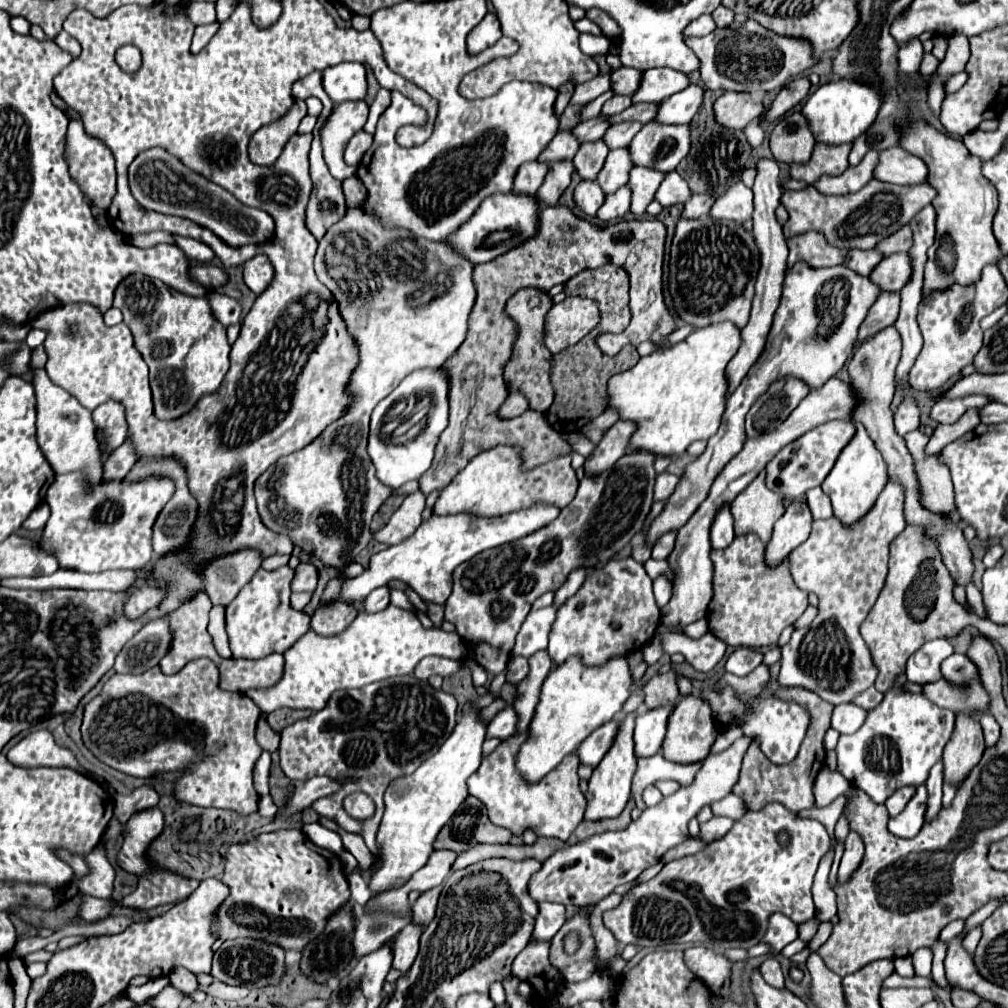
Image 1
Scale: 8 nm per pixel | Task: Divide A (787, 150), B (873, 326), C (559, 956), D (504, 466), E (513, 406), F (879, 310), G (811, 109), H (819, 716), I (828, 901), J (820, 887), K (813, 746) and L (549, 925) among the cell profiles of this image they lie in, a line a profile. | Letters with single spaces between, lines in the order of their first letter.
A
B F
C
D
E
G
H K
I J
L

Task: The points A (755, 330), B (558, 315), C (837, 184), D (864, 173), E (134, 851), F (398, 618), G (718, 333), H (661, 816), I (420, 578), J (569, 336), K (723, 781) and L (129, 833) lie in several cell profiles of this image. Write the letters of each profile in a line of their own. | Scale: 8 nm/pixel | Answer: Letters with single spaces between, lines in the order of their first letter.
A
B J
C D
E L
F
G
H K
I

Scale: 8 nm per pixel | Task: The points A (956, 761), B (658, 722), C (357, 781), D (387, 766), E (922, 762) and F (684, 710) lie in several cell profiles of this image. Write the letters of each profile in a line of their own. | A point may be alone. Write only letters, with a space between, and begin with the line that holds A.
A
B
C D
E
F

